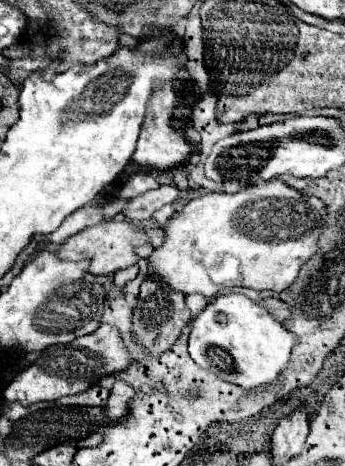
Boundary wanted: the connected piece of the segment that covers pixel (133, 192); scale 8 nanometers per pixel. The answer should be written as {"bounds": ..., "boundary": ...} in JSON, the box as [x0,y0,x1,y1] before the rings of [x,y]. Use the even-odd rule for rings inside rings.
{"bounds":[116,171,160,199],"boundary":[[[140,171],[140,173],[132,175],[132,177],[122,185],[122,189],[118,191],[116,197],[120,197],[120,199],[132,199],[132,197],[144,193],[144,191],[158,189],[158,187],[160,187],[160,185],[156,183],[156,179],[154,179],[148,171]]]}

